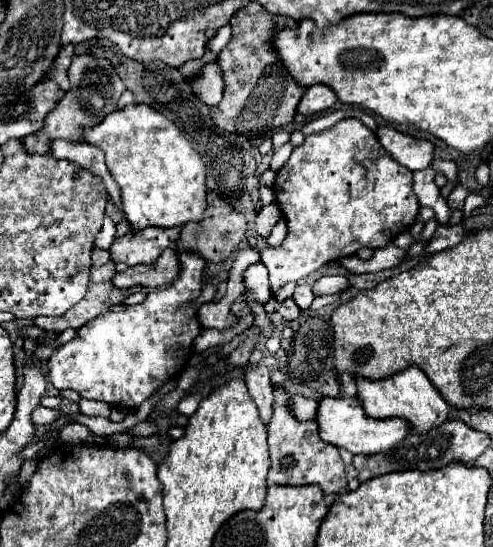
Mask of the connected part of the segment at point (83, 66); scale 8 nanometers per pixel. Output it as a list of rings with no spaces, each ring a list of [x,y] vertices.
[[[74,55],[72,65],[68,69],[68,81],[70,89],[64,93],[64,97],[58,101],[58,107],[46,115],[46,127],[38,131],[38,135],[28,135],[24,139],[24,147],[28,153],[48,153],[48,143],[52,139],[66,139],[66,141],[80,141],[82,139],[82,127],[92,127],[98,121],[102,121],[108,113],[112,113],[118,105],[120,95],[126,91],[124,81],[114,71],[114,65],[110,59],[100,59],[94,55]]]

